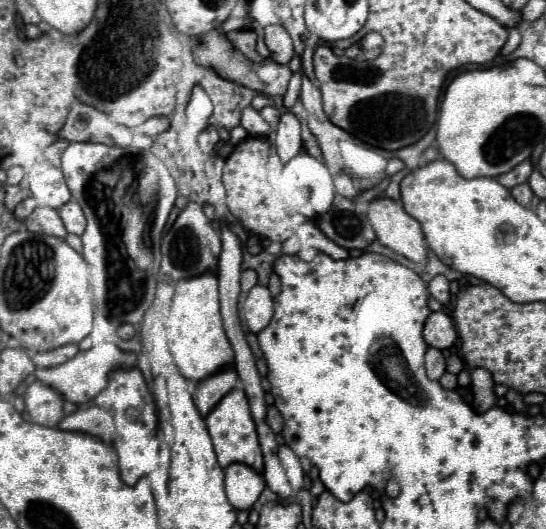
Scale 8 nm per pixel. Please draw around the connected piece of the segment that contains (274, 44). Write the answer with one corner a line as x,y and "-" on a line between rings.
280,24
266,26
264,28
264,38
266,38
266,46
268,46
274,62
288,64
292,60
294,46
292,46
292,38
286,32
284,26
280,26

